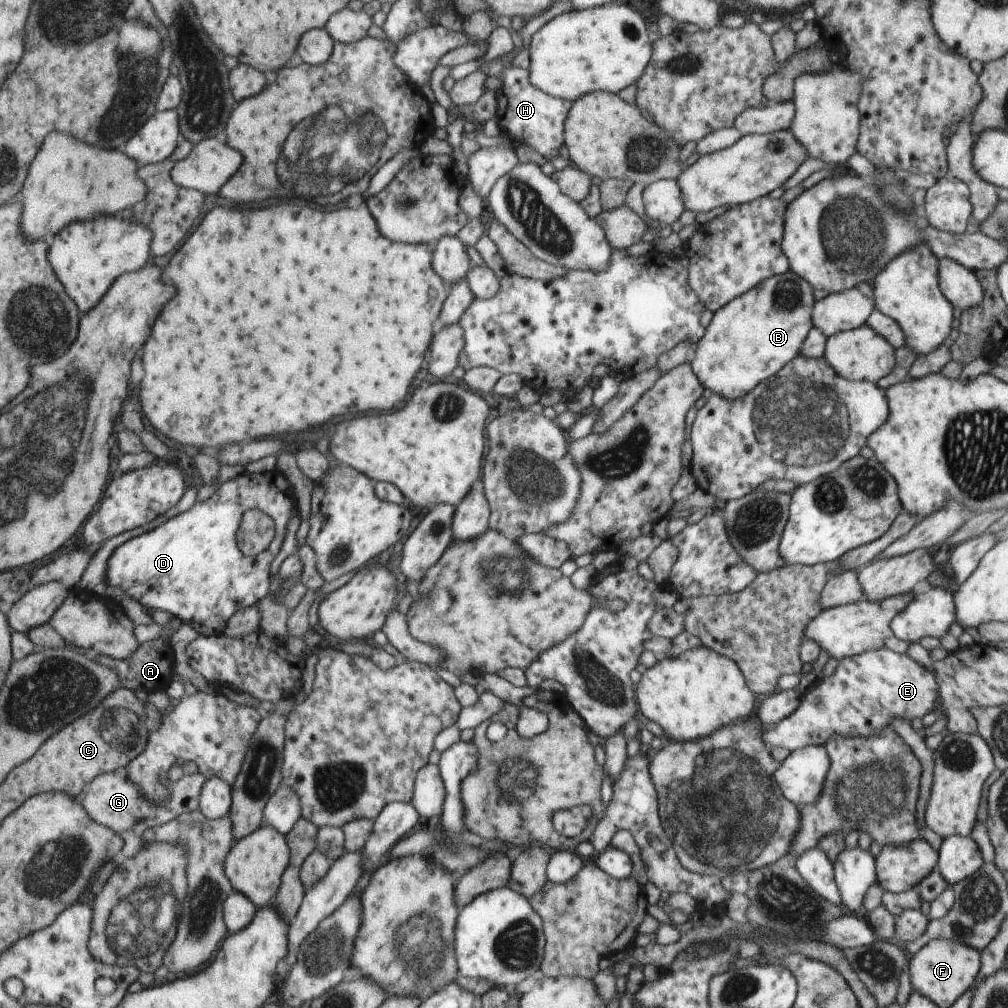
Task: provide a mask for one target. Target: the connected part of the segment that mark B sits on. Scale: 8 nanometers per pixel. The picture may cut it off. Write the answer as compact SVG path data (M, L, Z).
M791 269L784 275L773 276L765 283L750 288L744 295L736 296L734 300L730 300L714 313L710 324L706 327L705 335L697 342L698 346L691 362L693 372L697 374L703 388L712 390L713 394L720 394L728 400L742 398L797 358L805 344L805 339L815 326L813 312L814 298L812 298L810 282L802 280L802 277Z

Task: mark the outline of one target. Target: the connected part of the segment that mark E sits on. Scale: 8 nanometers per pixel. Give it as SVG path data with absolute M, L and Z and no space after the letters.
M888 648L864 652L843 659L832 676L800 698L797 710L785 720L766 730L767 748L794 751L810 745L824 745L832 734L872 737L880 735L898 719L922 719L934 706L936 680L930 672L906 653L897 654Z

